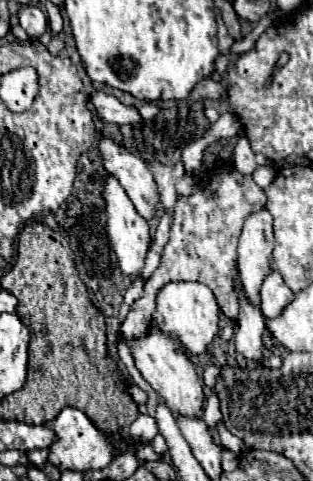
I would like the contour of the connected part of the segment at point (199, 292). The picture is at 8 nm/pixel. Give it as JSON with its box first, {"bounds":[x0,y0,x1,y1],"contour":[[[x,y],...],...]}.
{"bounds":[154,281,220,355],"contour":[[[172,281],[166,283],[156,295],[156,311],[154,311],[156,325],[162,331],[178,337],[190,355],[200,355],[208,349],[208,345],[220,331],[218,319],[220,307],[216,303],[214,293],[198,281]]]}

